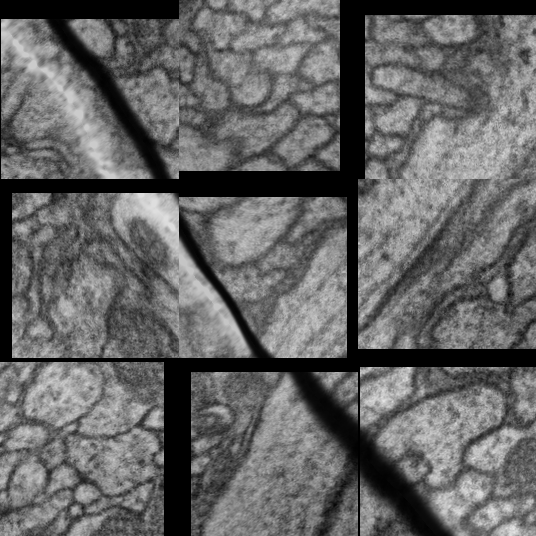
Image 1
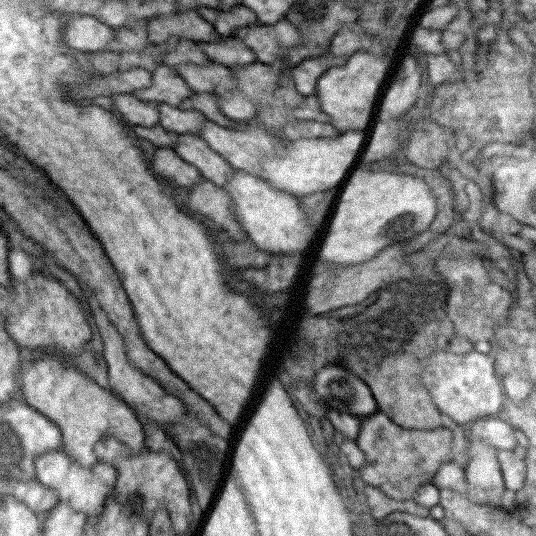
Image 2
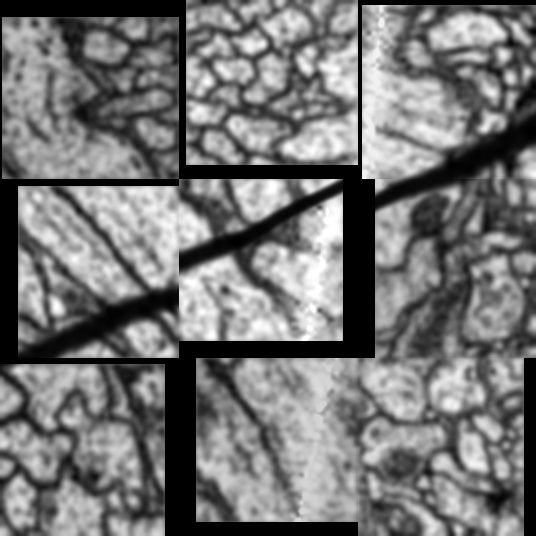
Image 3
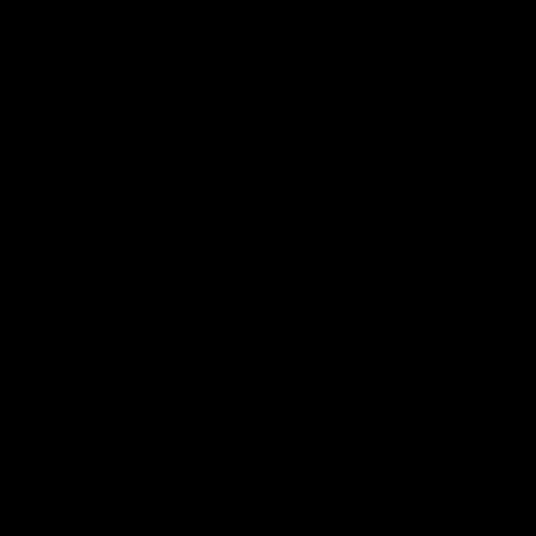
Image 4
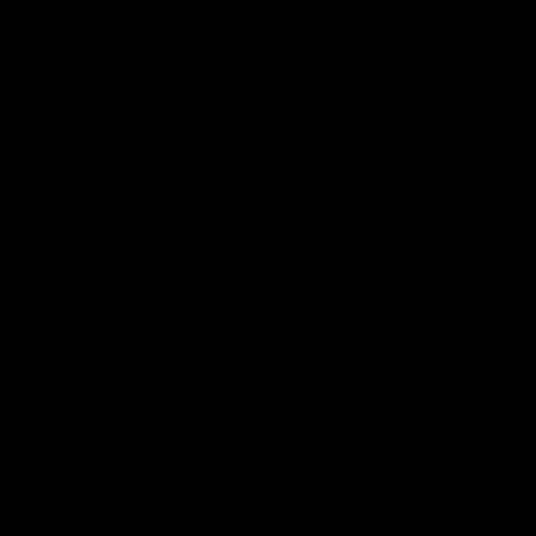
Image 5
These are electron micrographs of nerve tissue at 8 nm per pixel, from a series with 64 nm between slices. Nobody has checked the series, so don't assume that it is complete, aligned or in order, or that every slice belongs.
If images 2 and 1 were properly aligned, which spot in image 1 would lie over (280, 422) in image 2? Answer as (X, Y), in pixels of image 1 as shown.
(277, 429)

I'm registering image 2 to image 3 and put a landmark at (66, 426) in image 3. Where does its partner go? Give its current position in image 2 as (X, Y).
(105, 455)

